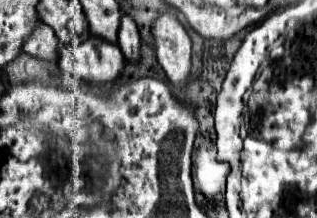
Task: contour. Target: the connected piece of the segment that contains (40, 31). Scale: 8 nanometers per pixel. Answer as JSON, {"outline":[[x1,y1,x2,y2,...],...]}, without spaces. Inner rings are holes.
{"outline":[[37,23,35,29,31,31,31,35,25,39,23,43,23,51,29,55,35,55,39,59,57,59,57,45,59,39,55,37,55,31,45,25,45,23]]}

